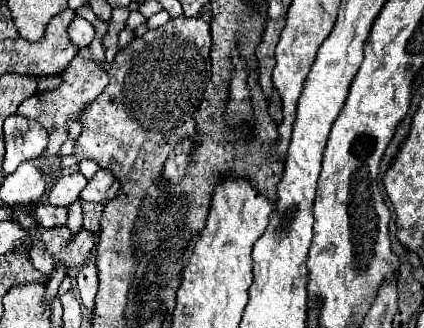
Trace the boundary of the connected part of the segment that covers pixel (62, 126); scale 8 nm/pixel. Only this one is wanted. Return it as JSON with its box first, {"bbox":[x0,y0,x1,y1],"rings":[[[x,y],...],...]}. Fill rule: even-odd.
{"bbox":[18,52,108,156],"rings":[[[80,52],[76,54],[72,62],[61,73],[62,83],[58,88],[54,88],[52,92],[36,92],[34,96],[30,96],[28,100],[24,100],[18,108],[18,114],[26,116],[26,118],[34,118],[38,120],[46,130],[48,130],[48,148],[46,148],[46,156],[58,156],[60,154],[60,146],[66,142],[68,132],[66,132],[66,122],[70,118],[78,120],[80,112],[86,108],[86,104],[90,104],[108,84],[108,74],[102,70],[102,66],[92,60],[88,54]]]}

